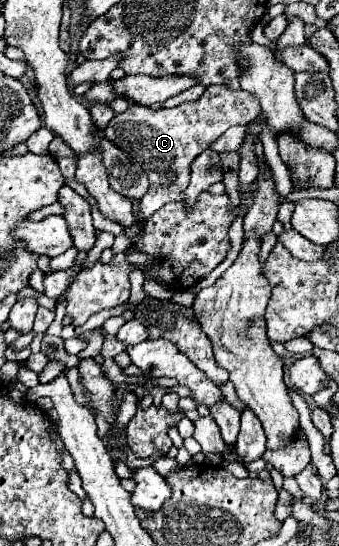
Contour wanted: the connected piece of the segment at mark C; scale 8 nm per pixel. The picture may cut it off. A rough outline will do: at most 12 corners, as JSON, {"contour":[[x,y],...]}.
{"contour":[[243,89],[129,107],[105,137],[149,177],[141,219],[183,201],[191,161],[261,113]]}

